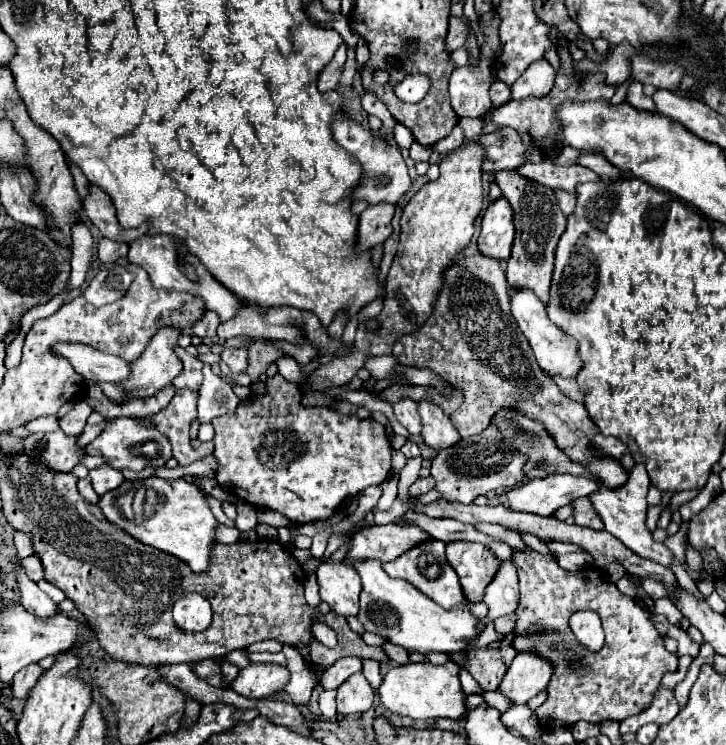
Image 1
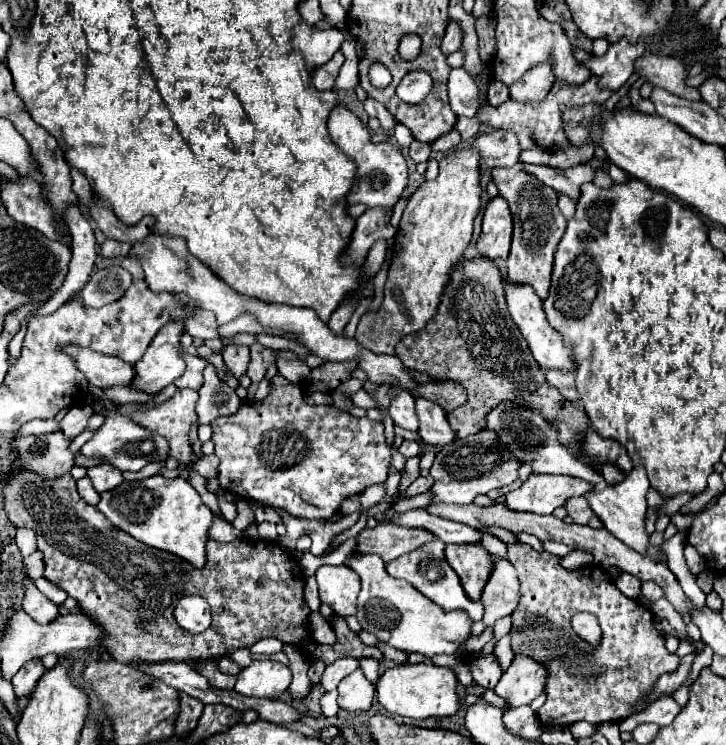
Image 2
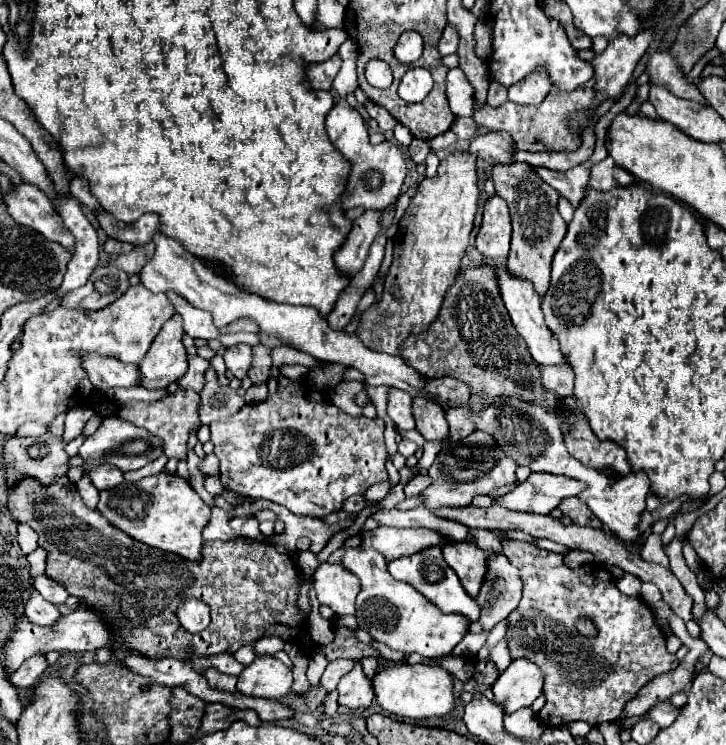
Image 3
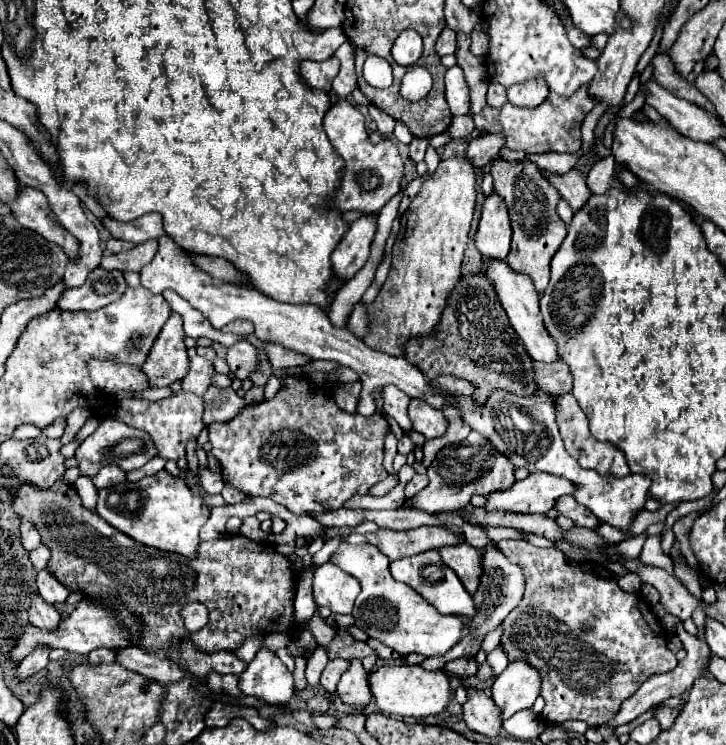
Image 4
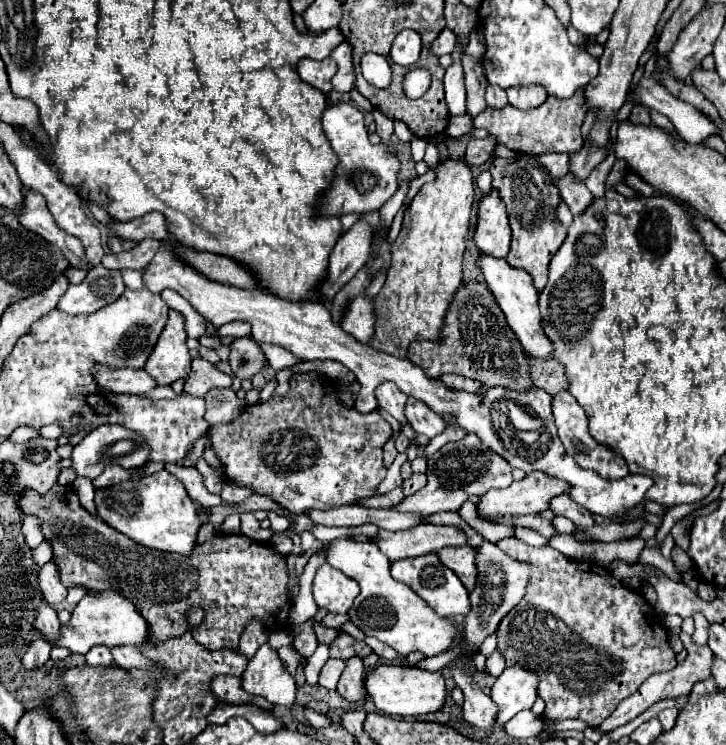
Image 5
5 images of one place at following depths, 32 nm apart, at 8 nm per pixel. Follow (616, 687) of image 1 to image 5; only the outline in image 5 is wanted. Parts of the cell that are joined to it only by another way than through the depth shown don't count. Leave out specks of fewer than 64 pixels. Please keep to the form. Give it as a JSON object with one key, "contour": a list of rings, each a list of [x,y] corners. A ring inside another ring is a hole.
{"contour":[[[514,536],[498,540],[496,546],[510,558],[528,560],[532,564],[532,578],[524,598],[498,624],[496,650],[504,656],[506,666],[520,664],[538,674],[538,696],[546,702],[544,718],[580,718],[588,726],[596,728],[612,714],[616,704],[634,694],[648,676],[676,666],[676,654],[668,644],[668,632],[652,604],[642,594],[626,588],[606,568],[588,560],[568,560],[550,546],[534,548]]]}

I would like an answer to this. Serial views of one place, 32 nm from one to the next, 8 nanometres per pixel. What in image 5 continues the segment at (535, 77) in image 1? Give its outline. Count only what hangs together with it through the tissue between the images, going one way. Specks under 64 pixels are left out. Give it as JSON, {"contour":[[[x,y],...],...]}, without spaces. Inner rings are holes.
{"contour":[[[508,88],[508,104],[518,110],[532,110],[544,104],[548,94],[542,88]]]}

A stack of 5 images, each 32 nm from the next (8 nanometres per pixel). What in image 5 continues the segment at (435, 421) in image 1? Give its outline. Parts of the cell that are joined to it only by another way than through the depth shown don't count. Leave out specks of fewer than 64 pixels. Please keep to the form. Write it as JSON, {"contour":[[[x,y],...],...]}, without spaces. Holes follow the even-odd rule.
{"contour":[[[416,400],[416,404],[406,404],[404,414],[410,426],[416,430],[416,434],[434,438],[444,430],[444,422],[440,420],[440,416],[436,416],[436,412],[432,412],[430,408],[424,408],[420,400]]]}

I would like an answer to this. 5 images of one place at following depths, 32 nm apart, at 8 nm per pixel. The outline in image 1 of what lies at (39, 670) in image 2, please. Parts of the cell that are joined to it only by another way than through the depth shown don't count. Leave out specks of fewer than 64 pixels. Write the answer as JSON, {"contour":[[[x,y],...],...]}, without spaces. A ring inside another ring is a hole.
{"contour":[[[30,664],[30,666],[26,666],[26,668],[22,668],[16,676],[14,676],[14,680],[12,680],[12,692],[14,692],[14,698],[26,698],[30,692],[32,692],[32,688],[34,688],[34,684],[36,684],[36,680],[42,676],[42,668],[40,668],[40,664]]]}

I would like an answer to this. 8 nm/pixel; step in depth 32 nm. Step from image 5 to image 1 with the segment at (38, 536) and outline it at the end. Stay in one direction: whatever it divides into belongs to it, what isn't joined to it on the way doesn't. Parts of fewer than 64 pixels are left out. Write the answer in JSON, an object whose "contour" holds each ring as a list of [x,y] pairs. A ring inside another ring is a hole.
{"contour":[[[16,532],[14,544],[18,548],[20,558],[26,558],[26,556],[30,556],[34,552],[34,542],[32,542],[32,536],[28,532]]]}

